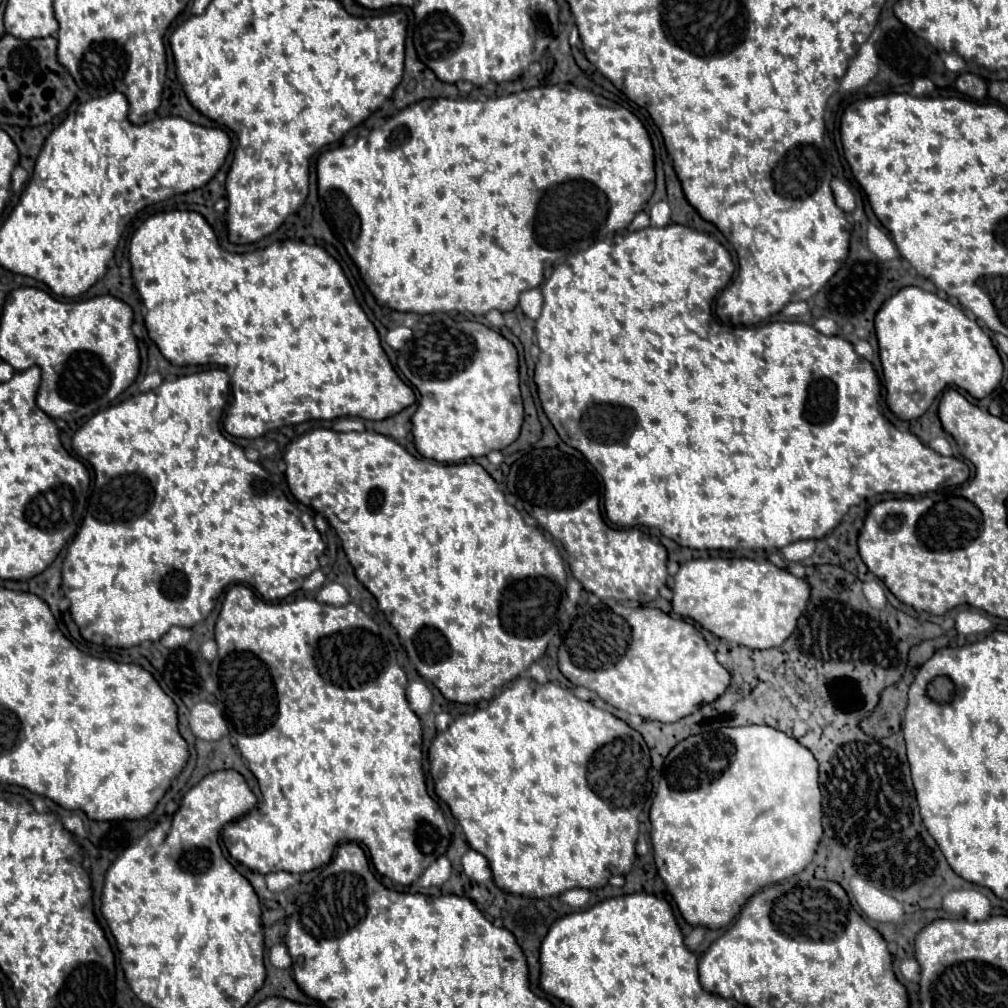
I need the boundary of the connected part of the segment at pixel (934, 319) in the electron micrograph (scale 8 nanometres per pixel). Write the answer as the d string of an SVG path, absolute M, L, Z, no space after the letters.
M916 286L902 288L876 314L876 336L884 368L886 404L900 420L920 418L934 398L950 388L962 388L972 398L986 398L1002 378L1002 360L982 328L958 306Z

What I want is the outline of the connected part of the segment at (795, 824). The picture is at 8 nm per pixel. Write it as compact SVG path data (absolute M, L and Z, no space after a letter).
M770 726L720 728L672 748L650 808L650 836L658 876L690 926L727 926L746 900L768 884L802 872L822 838L818 764L810 750Z

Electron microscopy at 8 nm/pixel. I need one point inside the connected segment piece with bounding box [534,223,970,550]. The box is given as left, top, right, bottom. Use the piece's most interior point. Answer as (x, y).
(723, 439)

